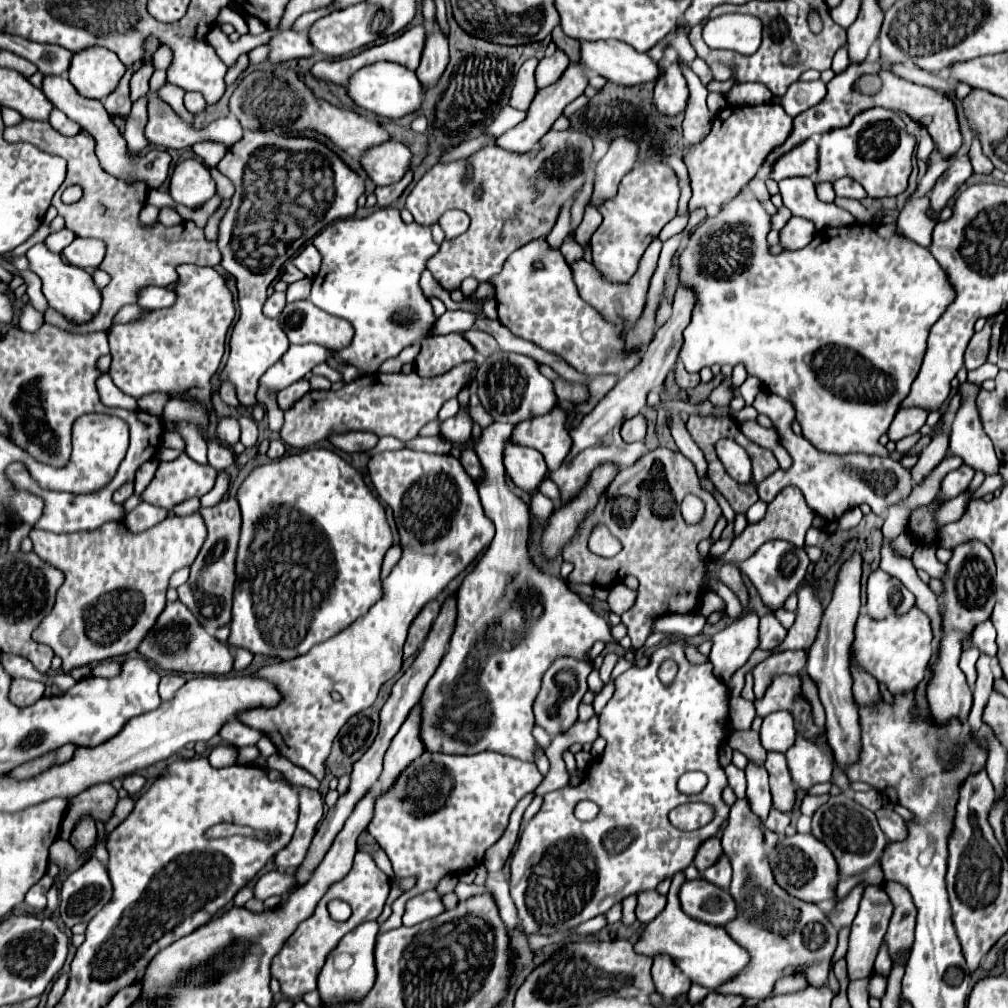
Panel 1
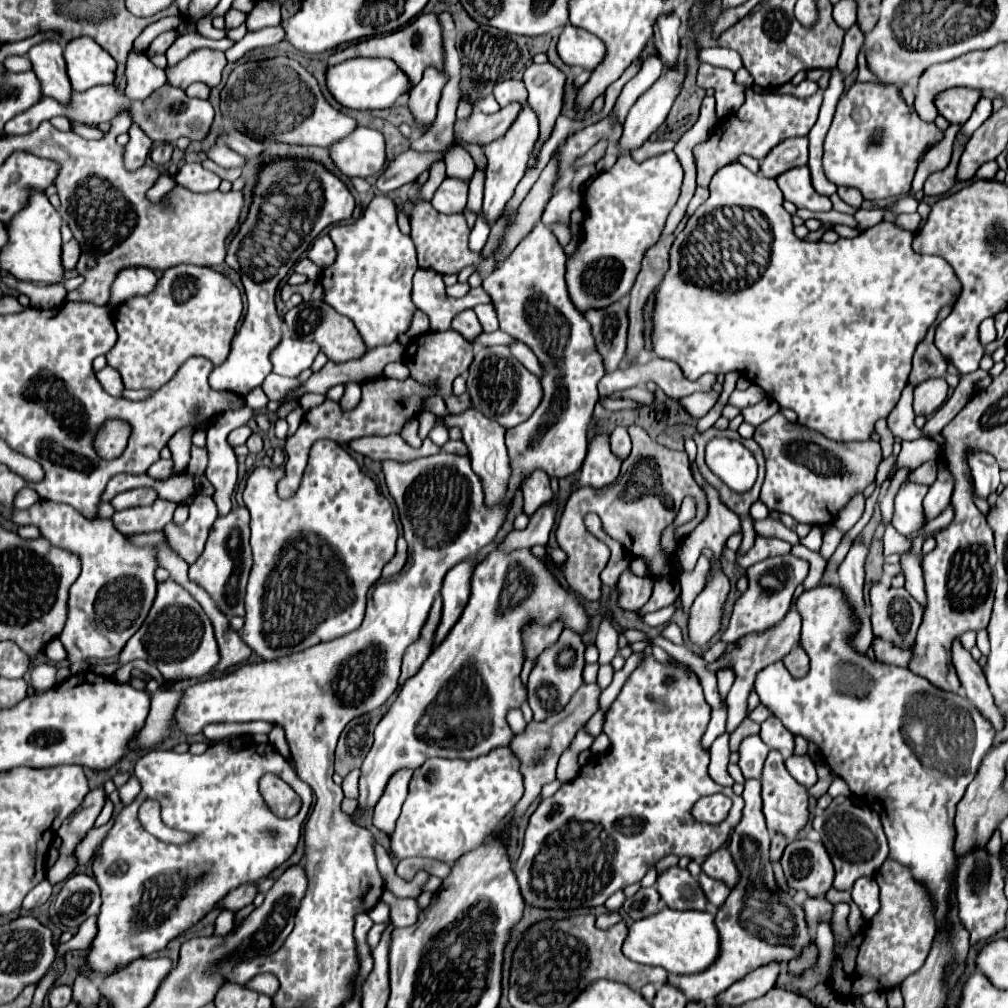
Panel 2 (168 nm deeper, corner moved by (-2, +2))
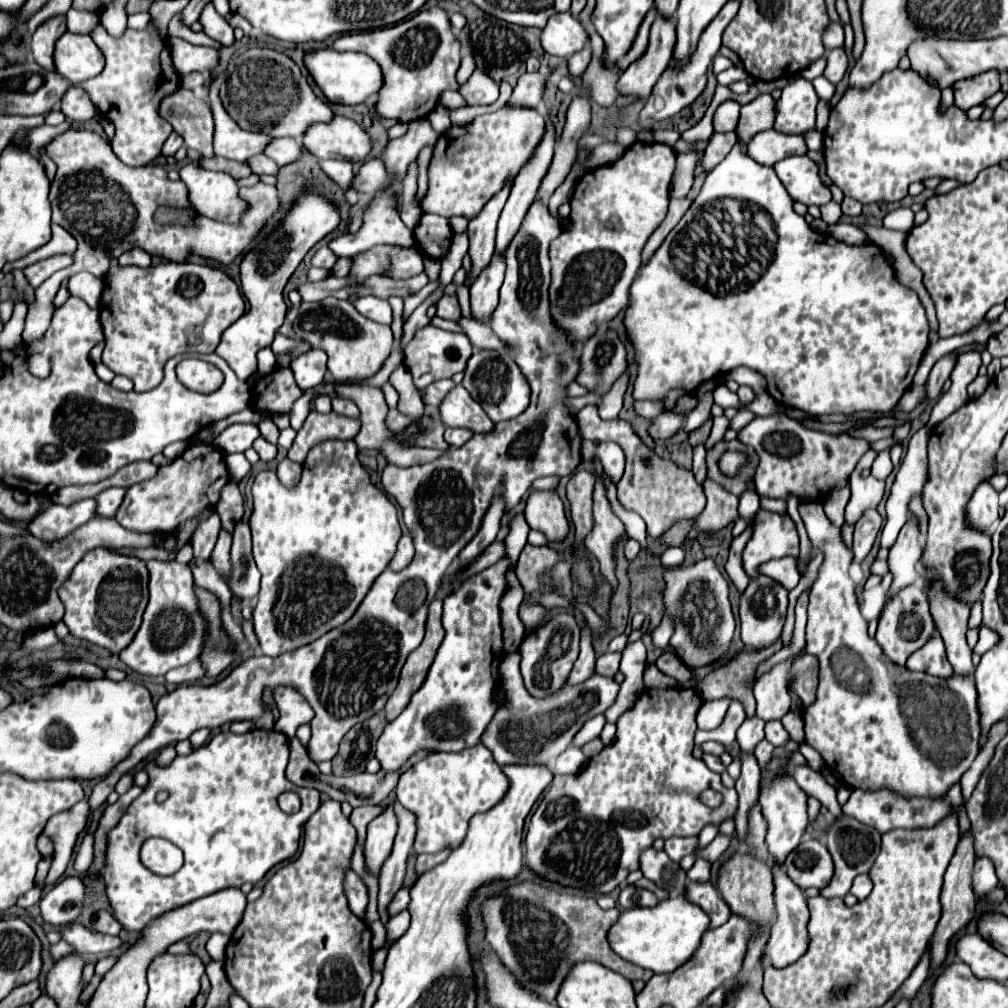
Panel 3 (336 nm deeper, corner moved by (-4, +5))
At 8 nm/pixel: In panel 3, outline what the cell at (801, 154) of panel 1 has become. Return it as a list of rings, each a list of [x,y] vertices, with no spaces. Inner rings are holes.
[[[761,131],[749,141],[749,157],[761,165],[773,167],[779,159],[791,155],[807,155],[803,135],[779,135],[777,131]]]

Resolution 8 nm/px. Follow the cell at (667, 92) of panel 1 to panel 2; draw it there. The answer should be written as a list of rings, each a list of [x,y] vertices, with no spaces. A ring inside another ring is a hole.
[[[661,14],[657,22],[653,24],[653,38],[655,48],[659,50],[661,62],[665,62],[667,68],[677,64],[679,58],[679,16],[673,14]]]

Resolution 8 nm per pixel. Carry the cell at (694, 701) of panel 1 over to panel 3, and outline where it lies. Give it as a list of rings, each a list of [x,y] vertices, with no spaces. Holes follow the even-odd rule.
[[[645,689],[639,699],[635,701],[635,705],[631,709],[627,709],[619,719],[617,719],[617,735],[619,739],[613,741],[611,745],[607,745],[599,755],[591,757],[589,759],[589,765],[579,773],[579,775],[565,775],[565,777],[555,777],[549,791],[545,793],[543,801],[539,803],[537,811],[533,813],[531,817],[531,823],[529,823],[529,829],[527,829],[527,837],[525,837],[525,865],[529,867],[531,873],[535,873],[537,877],[545,879],[545,881],[551,881],[551,883],[559,883],[563,887],[573,887],[573,889],[579,889],[583,891],[585,895],[609,895],[613,889],[617,889],[631,871],[637,871],[639,869],[639,857],[641,853],[651,847],[651,843],[655,839],[669,839],[669,837],[697,837],[701,833],[701,829],[705,825],[719,825],[727,819],[735,819],[735,811],[737,811],[737,803],[739,803],[739,795],[735,789],[727,789],[723,783],[721,783],[721,775],[713,773],[705,763],[703,759],[697,759],[693,757],[693,737],[695,737],[695,731],[697,731],[697,713],[703,705],[703,699],[701,695],[695,691],[695,689]],[[705,789],[717,789],[719,793],[723,793],[725,801],[721,807],[717,809],[709,809],[707,805],[701,803],[701,793]]]

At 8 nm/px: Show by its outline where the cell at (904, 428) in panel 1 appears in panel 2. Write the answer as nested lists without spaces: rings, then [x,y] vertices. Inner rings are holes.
[[[929,378],[921,382],[915,388],[915,400],[913,400],[915,414],[931,416],[947,400],[947,388],[949,386],[945,378]]]

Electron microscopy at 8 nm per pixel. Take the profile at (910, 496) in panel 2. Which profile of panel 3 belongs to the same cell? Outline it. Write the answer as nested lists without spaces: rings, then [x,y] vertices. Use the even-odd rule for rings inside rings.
[[[923,427],[909,441],[907,453],[903,457],[903,463],[901,463],[901,467],[897,471],[897,477],[895,477],[893,487],[891,487],[889,499],[885,503],[887,523],[885,523],[883,533],[881,533],[881,547],[891,547],[895,543],[895,539],[897,539],[903,523],[907,523],[907,519],[909,519],[909,501],[913,497],[921,497],[923,495],[923,487],[927,483],[927,443],[929,443],[929,435],[931,435],[931,429]]]

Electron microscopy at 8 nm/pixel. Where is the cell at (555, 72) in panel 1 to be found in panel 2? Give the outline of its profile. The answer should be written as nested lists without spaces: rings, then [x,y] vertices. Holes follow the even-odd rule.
[[[549,62],[547,64],[531,64],[525,70],[523,82],[529,92],[527,104],[537,114],[539,126],[541,126],[541,138],[537,138],[537,150],[533,150],[533,162],[529,162],[529,166],[527,166],[527,172],[529,172],[537,166],[539,152],[541,152],[543,144],[549,140],[549,136],[555,128],[555,122],[559,118],[561,104],[563,104],[565,74]]]

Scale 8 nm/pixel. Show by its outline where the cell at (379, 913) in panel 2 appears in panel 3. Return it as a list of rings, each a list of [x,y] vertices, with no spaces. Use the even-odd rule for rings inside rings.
[[[380,920],[373,922],[369,928],[372,933],[371,945],[372,948],[377,951],[384,946],[386,941],[386,930]]]

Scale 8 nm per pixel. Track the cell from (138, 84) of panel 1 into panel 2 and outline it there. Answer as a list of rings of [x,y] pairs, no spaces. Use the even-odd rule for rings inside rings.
[[[167,30],[165,34],[159,34],[159,36],[151,42],[147,56],[153,56],[153,54],[157,54],[157,52],[165,52],[179,36],[181,36],[181,34],[179,34],[177,30]]]

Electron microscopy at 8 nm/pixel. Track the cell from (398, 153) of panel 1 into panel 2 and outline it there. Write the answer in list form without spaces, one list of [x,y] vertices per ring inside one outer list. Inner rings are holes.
[[[357,126],[349,138],[329,146],[329,156],[345,176],[375,178],[385,168],[385,138],[377,130]]]

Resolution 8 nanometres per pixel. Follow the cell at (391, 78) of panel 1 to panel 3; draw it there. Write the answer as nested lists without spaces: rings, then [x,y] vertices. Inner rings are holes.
[[[319,49],[305,55],[305,65],[331,103],[359,105],[365,103],[369,95],[379,93],[383,87],[383,71],[379,63],[365,53],[339,53],[333,49]]]

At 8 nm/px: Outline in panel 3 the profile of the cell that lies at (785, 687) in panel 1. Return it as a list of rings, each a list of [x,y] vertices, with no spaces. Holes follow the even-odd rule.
[[[801,503],[799,515],[813,547],[825,553],[819,577],[809,593],[805,651],[819,659],[819,689],[815,701],[803,709],[805,743],[817,749],[825,765],[837,771],[849,787],[863,791],[889,789],[905,799],[933,801],[945,797],[979,753],[981,713],[973,679],[959,675],[939,679],[891,663],[879,643],[867,635],[867,621],[859,611],[855,583],[849,577],[851,551],[841,541],[841,529],[829,523],[821,503]],[[901,687],[915,687],[917,695],[923,693],[921,699],[935,703],[935,713],[939,713],[939,727],[933,733],[935,747],[939,747],[935,757],[921,753],[909,733],[907,719],[901,713]]]

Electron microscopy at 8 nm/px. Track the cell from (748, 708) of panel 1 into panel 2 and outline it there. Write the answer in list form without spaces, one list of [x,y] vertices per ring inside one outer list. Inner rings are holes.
[[[791,610],[773,628],[769,628],[765,632],[747,634],[739,642],[731,644],[725,650],[725,654],[715,664],[709,664],[711,672],[717,672],[717,670],[721,670],[725,666],[731,666],[731,670],[735,672],[735,682],[733,682],[731,692],[727,696],[727,734],[731,734],[743,722],[743,718],[747,716],[747,698],[749,698],[749,694],[753,690],[753,682],[757,678],[757,670],[763,670],[765,666],[769,666],[769,664],[781,660],[785,654],[789,654],[789,650],[799,644],[799,636],[801,636],[801,616],[797,614],[797,610]]]

